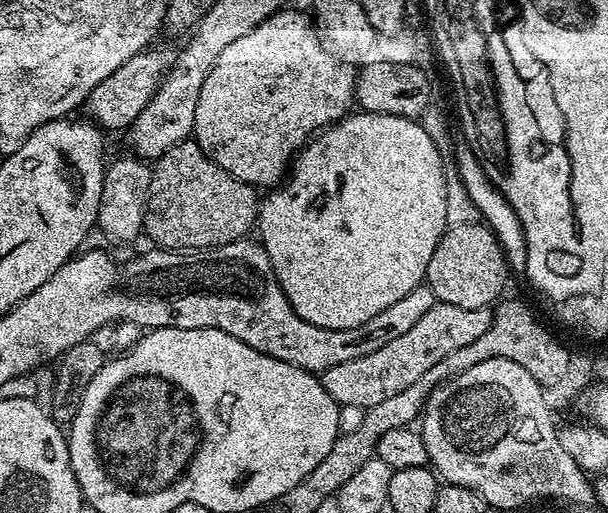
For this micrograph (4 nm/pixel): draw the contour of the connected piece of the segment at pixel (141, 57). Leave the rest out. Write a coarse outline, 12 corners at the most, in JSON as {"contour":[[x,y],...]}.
{"contour":[[139,50],[89,92],[87,117],[127,131],[173,51]]}

